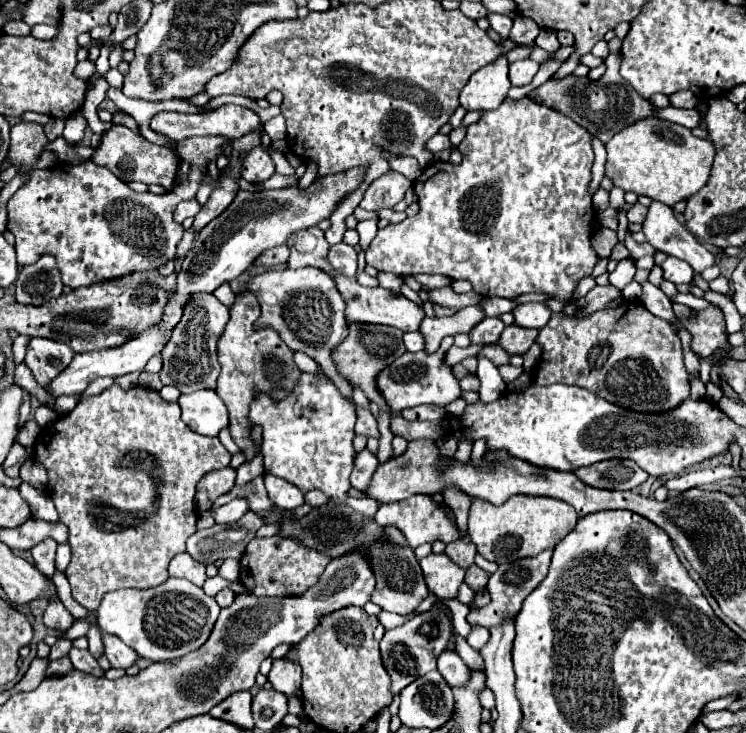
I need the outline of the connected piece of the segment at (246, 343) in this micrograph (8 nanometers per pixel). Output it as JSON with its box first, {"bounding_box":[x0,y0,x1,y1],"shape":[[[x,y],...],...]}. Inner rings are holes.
{"bounding_box":[216,290,300,460],"shape":[[[244,290],[236,294],[236,302],[230,306],[230,320],[218,340],[218,362],[222,366],[216,394],[224,400],[230,412],[230,434],[240,450],[250,460],[256,454],[256,446],[250,440],[250,422],[248,422],[248,402],[252,400],[252,386],[260,386],[260,390],[268,390],[268,394],[276,394],[276,398],[284,398],[284,390],[290,390],[300,378],[300,370],[292,360],[292,350],[284,346],[282,338],[274,328],[254,328],[254,322],[260,318],[262,308],[258,306],[258,298]]]}

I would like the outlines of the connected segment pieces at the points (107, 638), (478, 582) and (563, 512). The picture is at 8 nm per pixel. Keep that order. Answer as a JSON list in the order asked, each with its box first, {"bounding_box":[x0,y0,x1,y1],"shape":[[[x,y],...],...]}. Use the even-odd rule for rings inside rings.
[{"bounding_box":[102,634,138,668],"shape":[[[102,634],[102,642],[104,642],[104,654],[110,660],[112,668],[128,668],[132,664],[136,664],[138,654],[126,646],[118,636],[114,634]]]},{"bounding_box":[464,566,488,590],"shape":[[[470,566],[466,571],[464,581],[470,584],[472,590],[476,590],[476,586],[484,586],[484,582],[488,582],[488,572],[484,572],[482,568],[478,566]]]},{"bounding_box":[468,496,578,564],"shape":[[[512,496],[508,502],[494,506],[484,500],[472,500],[468,518],[468,536],[476,544],[478,554],[486,560],[504,564],[528,556],[538,556],[544,550],[552,550],[578,522],[576,510],[566,502],[544,496]]]}]

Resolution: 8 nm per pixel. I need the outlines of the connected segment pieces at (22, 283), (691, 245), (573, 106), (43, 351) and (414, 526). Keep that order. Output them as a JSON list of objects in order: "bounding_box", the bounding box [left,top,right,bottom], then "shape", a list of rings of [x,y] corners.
[{"bounding_box":[16,254,64,304],"shape":[[[46,254],[36,264],[20,268],[16,280],[16,300],[22,304],[48,302],[48,298],[58,298],[62,288],[64,284],[60,282],[56,260]]]},{"bounding_box":[644,202,716,274],"shape":[[[652,202],[644,220],[646,240],[660,252],[696,264],[696,272],[702,274],[706,268],[716,266],[716,256],[706,250],[684,226],[674,218],[672,208],[662,202]]]},{"bounding_box":[528,56,652,144],"shape":[[[608,56],[606,66],[608,70],[600,80],[590,80],[586,76],[578,78],[574,74],[568,74],[566,78],[550,78],[542,86],[532,90],[528,98],[572,118],[574,122],[584,126],[592,136],[598,136],[606,144],[608,138],[616,134],[616,130],[622,130],[624,126],[652,114],[650,102],[640,98],[636,90],[632,90],[632,86],[626,86],[628,82],[620,76],[620,56]]]},{"bounding_box":[24,338,72,386],"shape":[[[30,338],[24,364],[32,370],[36,382],[44,386],[44,382],[50,382],[56,374],[60,374],[72,358],[72,350],[68,350],[62,342],[52,342],[50,338]]]},{"bounding_box":[374,496,456,548],"shape":[[[412,496],[408,500],[402,500],[402,502],[394,502],[394,504],[380,504],[378,506],[378,512],[374,516],[376,524],[380,526],[398,526],[402,530],[402,534],[406,536],[410,548],[416,548],[424,542],[436,542],[436,540],[442,540],[442,542],[454,542],[456,540],[456,528],[452,524],[452,520],[444,514],[444,510],[438,508],[438,504],[426,496]]]}]

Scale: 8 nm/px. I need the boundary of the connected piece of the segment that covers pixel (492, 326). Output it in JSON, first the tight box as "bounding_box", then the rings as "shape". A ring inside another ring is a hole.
{"bounding_box":[468,318,504,344],"shape":[[[484,318],[482,322],[476,324],[476,328],[472,332],[468,332],[470,344],[496,342],[500,338],[502,330],[504,330],[504,322],[500,318]]]}

